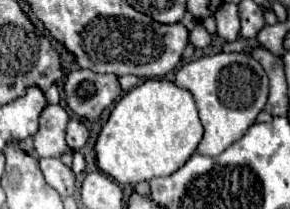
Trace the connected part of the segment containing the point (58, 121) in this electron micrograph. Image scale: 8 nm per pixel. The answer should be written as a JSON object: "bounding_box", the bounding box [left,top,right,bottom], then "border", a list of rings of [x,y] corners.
{"bounding_box":[33,105,71,157],"border":[[[47,105],[39,115],[39,129],[33,135],[33,149],[39,157],[61,157],[71,149],[65,143],[67,111],[61,105]]]}

